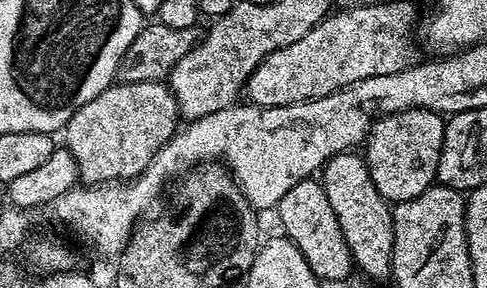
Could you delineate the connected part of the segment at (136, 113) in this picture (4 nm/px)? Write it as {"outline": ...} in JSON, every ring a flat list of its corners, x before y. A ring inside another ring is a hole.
{"outline":[[165,81,118,82,70,117,64,127,64,146,72,152,83,183,114,184,143,174,154,154,174,137,179,126,178,105]]}

